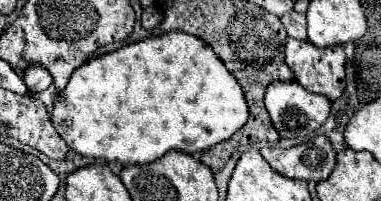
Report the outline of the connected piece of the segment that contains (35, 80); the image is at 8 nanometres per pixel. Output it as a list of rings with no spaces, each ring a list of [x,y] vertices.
[[[39,66],[25,68],[25,72],[23,72],[23,80],[25,80],[27,88],[29,88],[33,94],[39,94],[39,92],[47,90],[47,88],[53,84],[51,74],[49,74],[45,68],[39,68]]]

